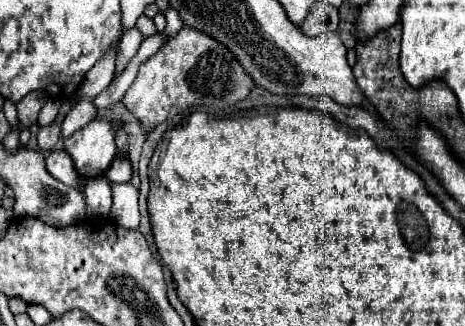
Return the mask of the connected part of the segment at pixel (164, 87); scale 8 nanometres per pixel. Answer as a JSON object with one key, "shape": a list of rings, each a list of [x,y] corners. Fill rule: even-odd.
{"shape":[[[183,26],[139,66],[137,78],[127,90],[123,104],[141,120],[143,130],[151,132],[157,124],[183,112],[185,108],[233,104],[247,98],[251,88],[251,78],[225,46],[203,32]]]}

